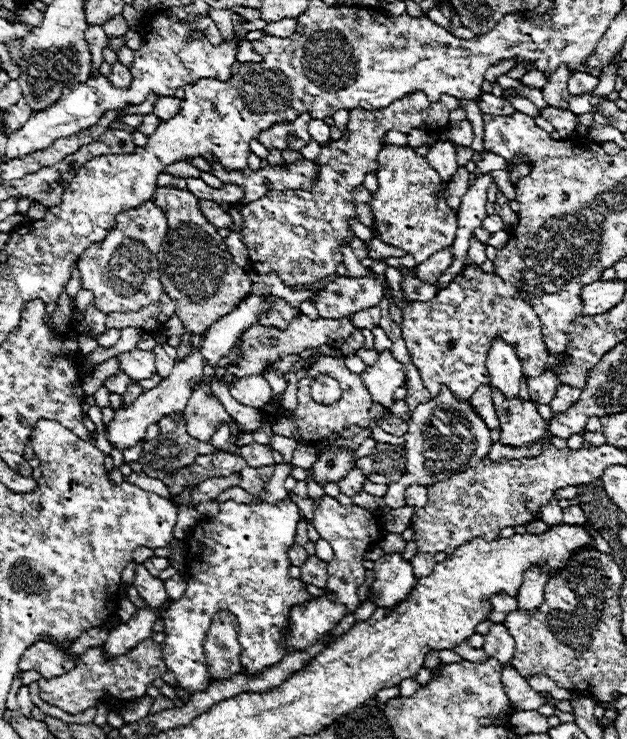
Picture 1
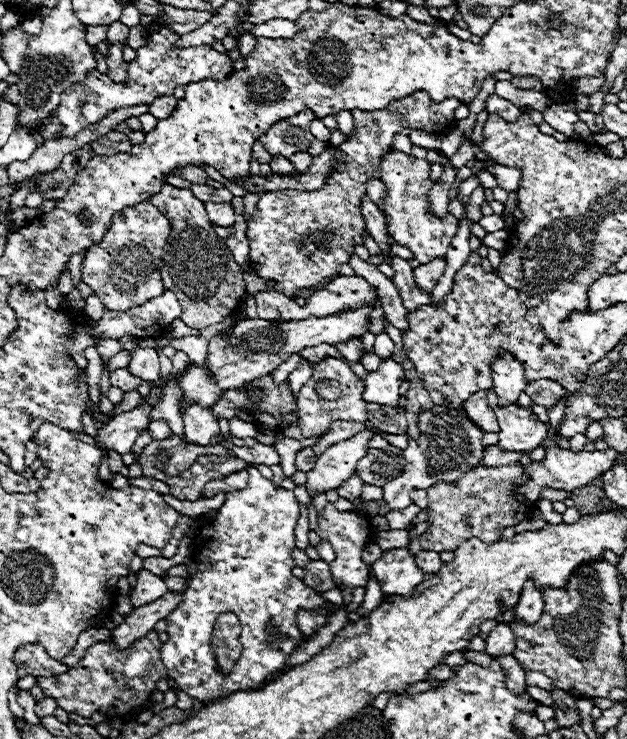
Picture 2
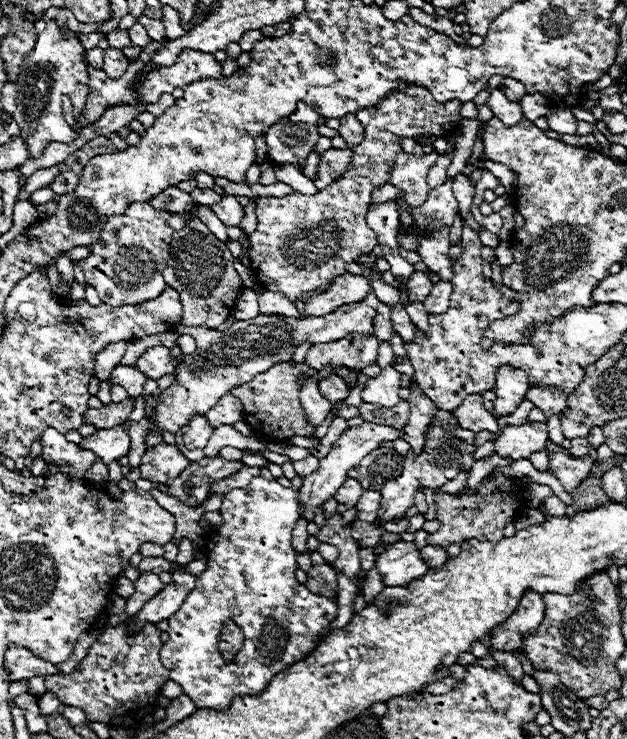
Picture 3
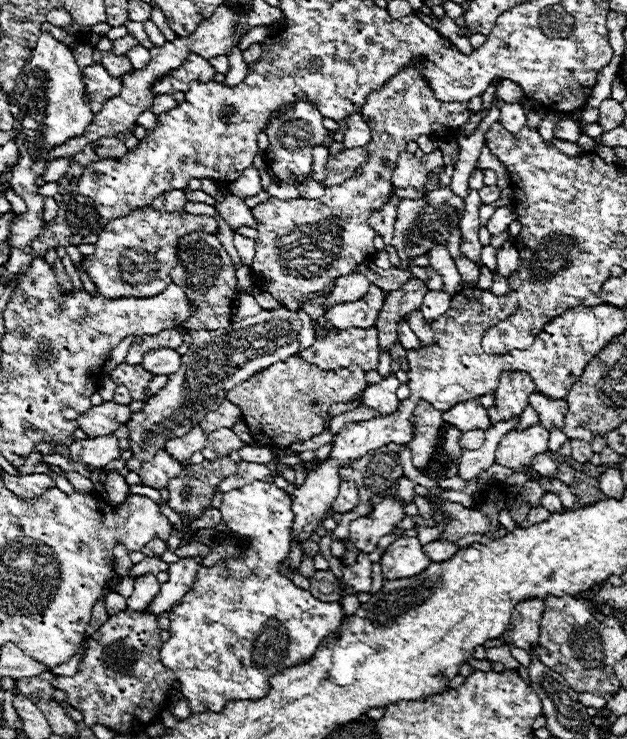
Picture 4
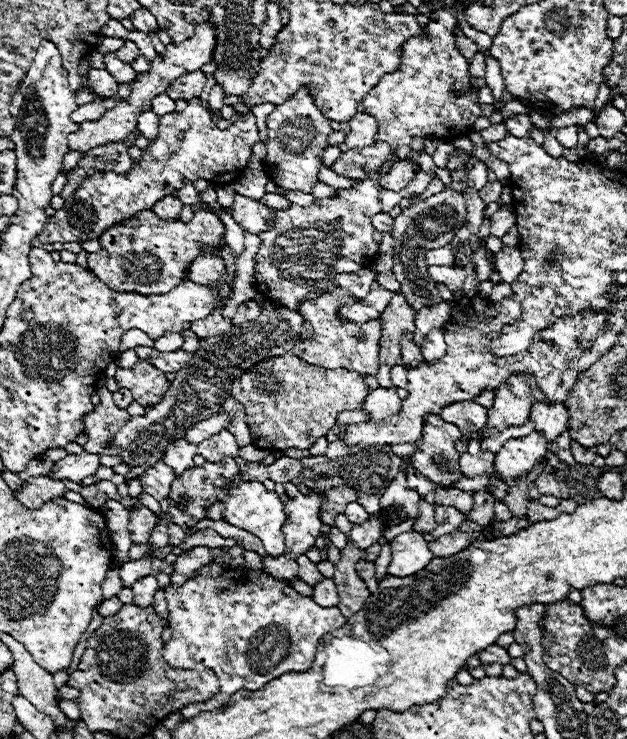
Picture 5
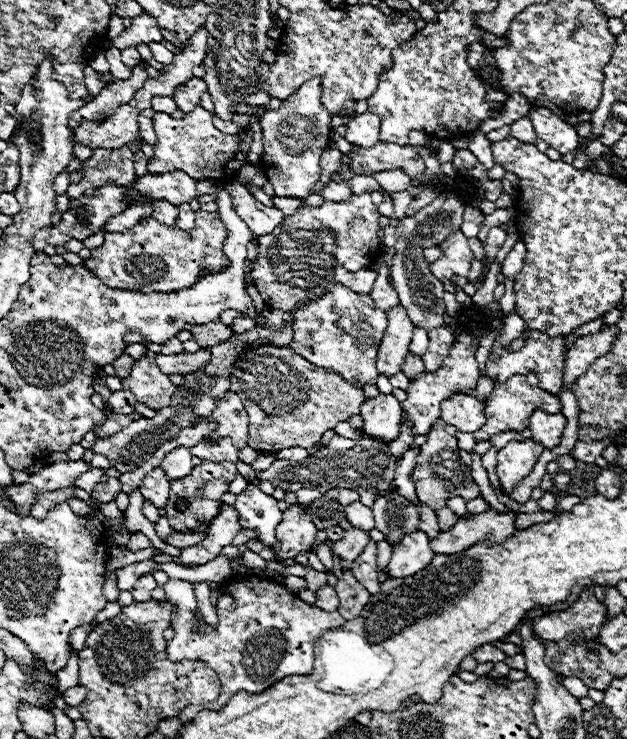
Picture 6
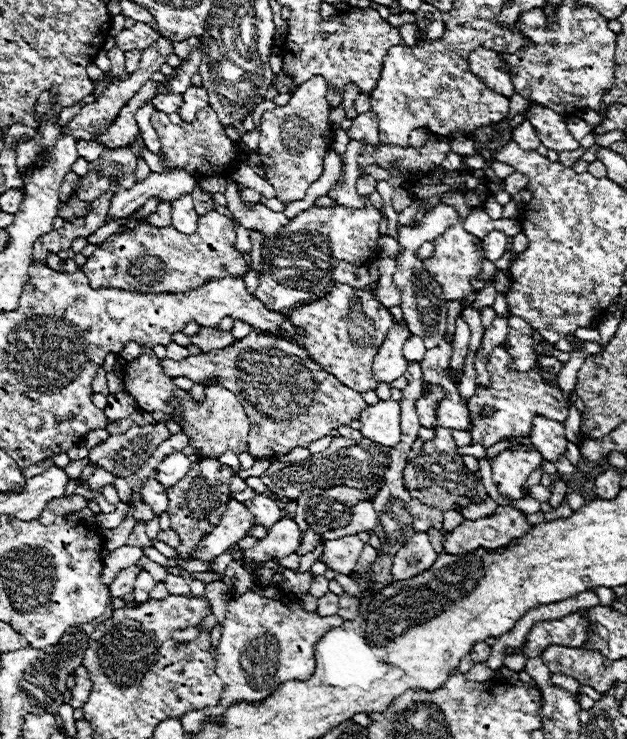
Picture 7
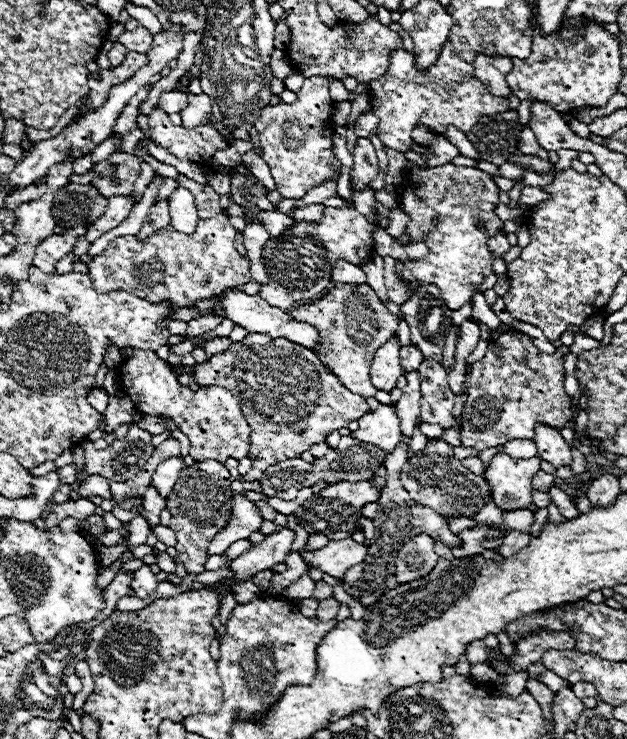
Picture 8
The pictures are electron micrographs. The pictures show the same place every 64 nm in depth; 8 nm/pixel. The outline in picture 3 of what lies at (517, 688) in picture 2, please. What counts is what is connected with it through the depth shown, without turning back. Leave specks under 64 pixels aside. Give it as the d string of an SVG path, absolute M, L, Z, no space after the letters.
M490 652L492 658L506 668L508 676L512 676L516 682L522 682L522 676L524 676L524 670L522 670L522 664L520 660L512 654L512 652Z

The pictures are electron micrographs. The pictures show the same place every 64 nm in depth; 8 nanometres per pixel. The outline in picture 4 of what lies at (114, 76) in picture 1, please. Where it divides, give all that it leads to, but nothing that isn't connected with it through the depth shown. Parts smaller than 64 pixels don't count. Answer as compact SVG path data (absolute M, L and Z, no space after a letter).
M104 52L102 54L102 66L106 68L106 72L110 76L126 76L134 70L126 56L116 56L114 52Z

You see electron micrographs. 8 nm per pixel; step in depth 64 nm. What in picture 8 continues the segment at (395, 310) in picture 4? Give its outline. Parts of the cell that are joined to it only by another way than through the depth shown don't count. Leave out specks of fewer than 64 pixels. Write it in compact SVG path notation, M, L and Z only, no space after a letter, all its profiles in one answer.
M392 336L392 340L388 340L388 344L384 344L382 348L378 348L374 362L372 362L372 384L378 390L394 390L396 388L396 380L404 374L404 368L400 364L400 340L398 336Z

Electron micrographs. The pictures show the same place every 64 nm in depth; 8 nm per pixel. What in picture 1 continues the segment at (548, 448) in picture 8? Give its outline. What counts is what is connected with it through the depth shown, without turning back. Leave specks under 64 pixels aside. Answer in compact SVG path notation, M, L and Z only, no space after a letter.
M546 368L540 376L530 376L530 378L528 378L530 398L532 398L536 404L550 404L550 400L552 400L554 394L556 394L558 384L560 384L560 380L554 376L552 370Z

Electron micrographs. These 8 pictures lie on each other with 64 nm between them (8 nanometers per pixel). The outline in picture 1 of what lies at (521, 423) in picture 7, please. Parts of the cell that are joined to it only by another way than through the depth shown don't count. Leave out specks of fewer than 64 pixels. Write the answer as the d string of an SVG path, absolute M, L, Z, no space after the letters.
M500 336L492 340L488 350L486 368L490 372L490 384L500 390L506 398L518 396L520 378L522 378L522 364L512 346L506 344Z

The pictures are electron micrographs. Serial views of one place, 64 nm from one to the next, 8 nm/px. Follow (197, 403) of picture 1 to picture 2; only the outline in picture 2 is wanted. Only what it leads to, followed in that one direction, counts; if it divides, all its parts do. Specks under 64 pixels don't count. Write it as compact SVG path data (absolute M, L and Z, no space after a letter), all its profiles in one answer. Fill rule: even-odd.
M192 404L184 412L184 434L188 442L196 442L206 446L218 434L218 420L212 414L212 408L202 408L200 404ZM237 418L229 420L230 432L237 438L254 438L257 435L257 428L254 424L247 423Z

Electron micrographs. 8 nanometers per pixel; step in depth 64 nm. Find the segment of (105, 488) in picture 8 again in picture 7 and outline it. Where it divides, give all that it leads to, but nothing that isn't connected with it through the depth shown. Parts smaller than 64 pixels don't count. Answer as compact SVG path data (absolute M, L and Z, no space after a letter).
M97 468L82 486L87 490L92 487L94 491L100 492L100 488L113 483L115 479L116 477L107 470Z

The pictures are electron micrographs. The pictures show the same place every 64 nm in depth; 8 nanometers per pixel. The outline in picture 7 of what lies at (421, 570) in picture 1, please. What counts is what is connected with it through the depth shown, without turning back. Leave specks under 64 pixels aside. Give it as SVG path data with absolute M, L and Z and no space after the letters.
M498 506L492 516L466 520L444 534L444 550L448 554L466 554L476 548L500 548L508 540L528 532L524 512L512 506Z

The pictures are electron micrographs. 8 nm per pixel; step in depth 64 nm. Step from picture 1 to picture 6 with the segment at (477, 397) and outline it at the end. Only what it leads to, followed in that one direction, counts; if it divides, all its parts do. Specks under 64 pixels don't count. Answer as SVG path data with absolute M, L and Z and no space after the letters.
M454 396L452 400L444 400L440 418L460 432L476 432L486 422L484 404L474 396Z

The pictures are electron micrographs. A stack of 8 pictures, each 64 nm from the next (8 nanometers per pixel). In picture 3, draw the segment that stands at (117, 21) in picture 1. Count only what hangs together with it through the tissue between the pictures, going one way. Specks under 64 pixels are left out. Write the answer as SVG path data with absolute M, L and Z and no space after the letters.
M112 30L110 34L108 34L108 44L112 46L112 48L126 48L126 46L130 46L130 36L128 36L128 30Z

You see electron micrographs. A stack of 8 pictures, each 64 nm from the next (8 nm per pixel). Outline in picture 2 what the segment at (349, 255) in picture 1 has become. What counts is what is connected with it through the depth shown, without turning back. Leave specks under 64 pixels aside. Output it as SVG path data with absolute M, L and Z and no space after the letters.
M352 256L352 260L348 260L348 264L352 266L354 274L356 276L362 276L366 278L378 292L378 298L380 298L380 304L386 312L386 318L392 326L396 326L398 330L406 330L408 328L408 318L406 318L406 308L402 306L402 300L400 300L400 294L396 290L396 286L392 284L392 280L388 280L380 270L378 266L372 266L372 264L366 264L364 260L360 260L358 256Z

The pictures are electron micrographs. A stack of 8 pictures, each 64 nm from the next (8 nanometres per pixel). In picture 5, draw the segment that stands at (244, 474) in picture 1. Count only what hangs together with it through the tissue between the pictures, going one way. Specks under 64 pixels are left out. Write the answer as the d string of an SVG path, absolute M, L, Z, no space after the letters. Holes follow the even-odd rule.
M244 482L240 488L226 494L224 520L236 528L242 528L242 530L258 536L266 550L266 556L278 558L286 552L282 528L288 522L288 514L284 512L284 502L274 490L266 490L260 482ZM238 566L224 570L220 576L200 574L190 580L178 594L170 592L166 596L168 610L170 610L170 632L172 638L164 644L164 660L172 664L172 668L194 670L196 666L206 666L218 678L218 692L216 696L208 698L200 704L188 704L182 710L184 718L194 718L204 710L218 710L224 702L238 690L262 690L270 680L286 674L286 672L304 672L312 666L318 640L336 628L340 628L346 618L342 616L338 606L324 608L316 604L310 596L298 594L286 580L278 580L260 568Z

